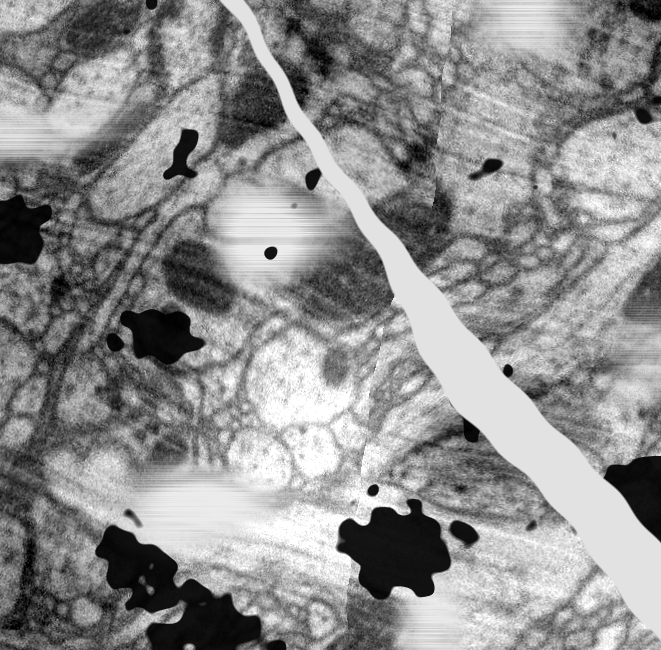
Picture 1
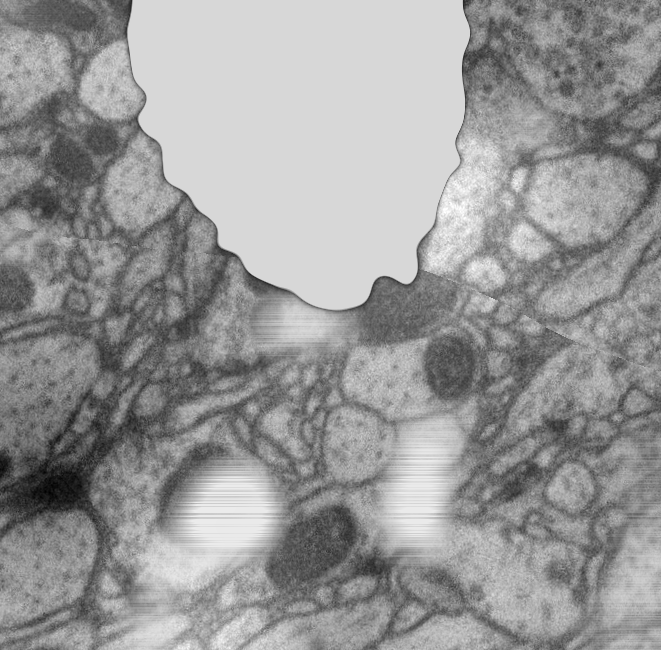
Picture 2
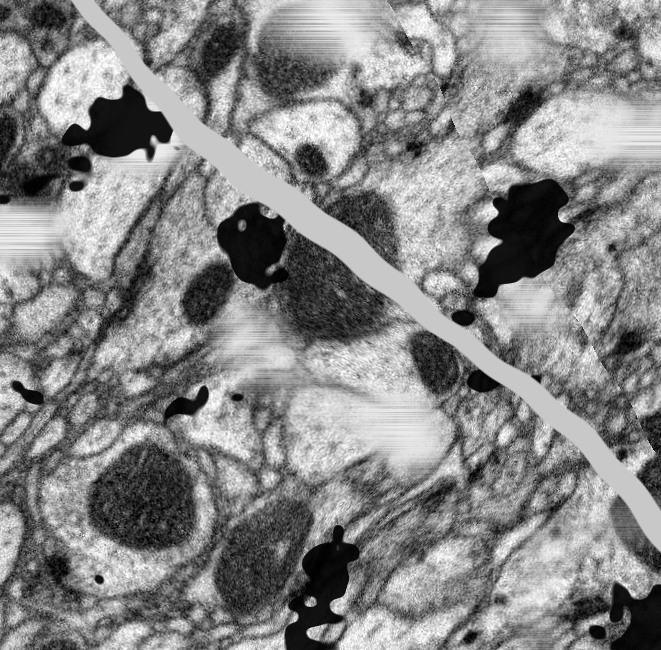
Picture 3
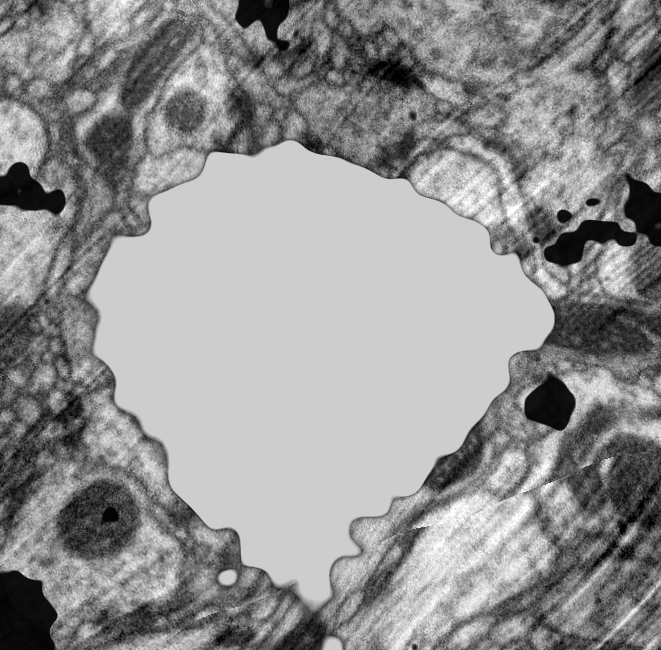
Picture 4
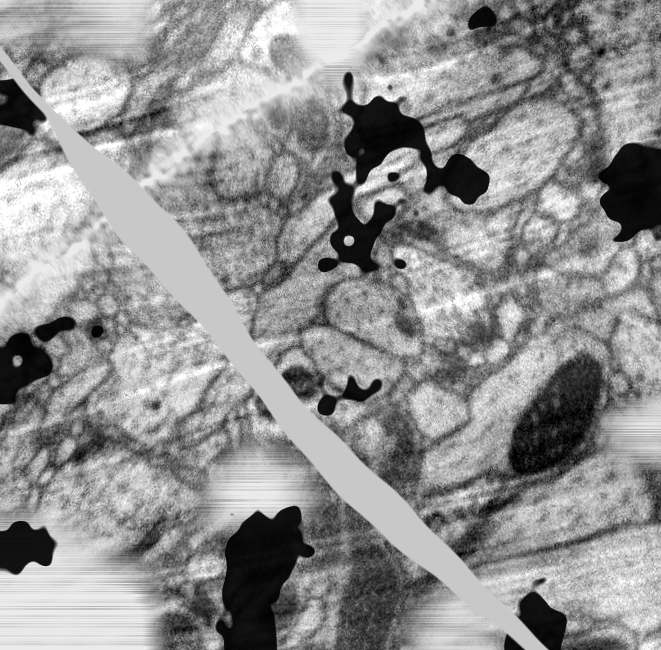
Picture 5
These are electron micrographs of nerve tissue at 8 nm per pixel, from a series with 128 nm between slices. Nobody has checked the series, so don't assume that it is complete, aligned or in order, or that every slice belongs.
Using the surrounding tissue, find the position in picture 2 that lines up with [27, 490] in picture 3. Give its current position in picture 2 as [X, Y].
[90, 495]

